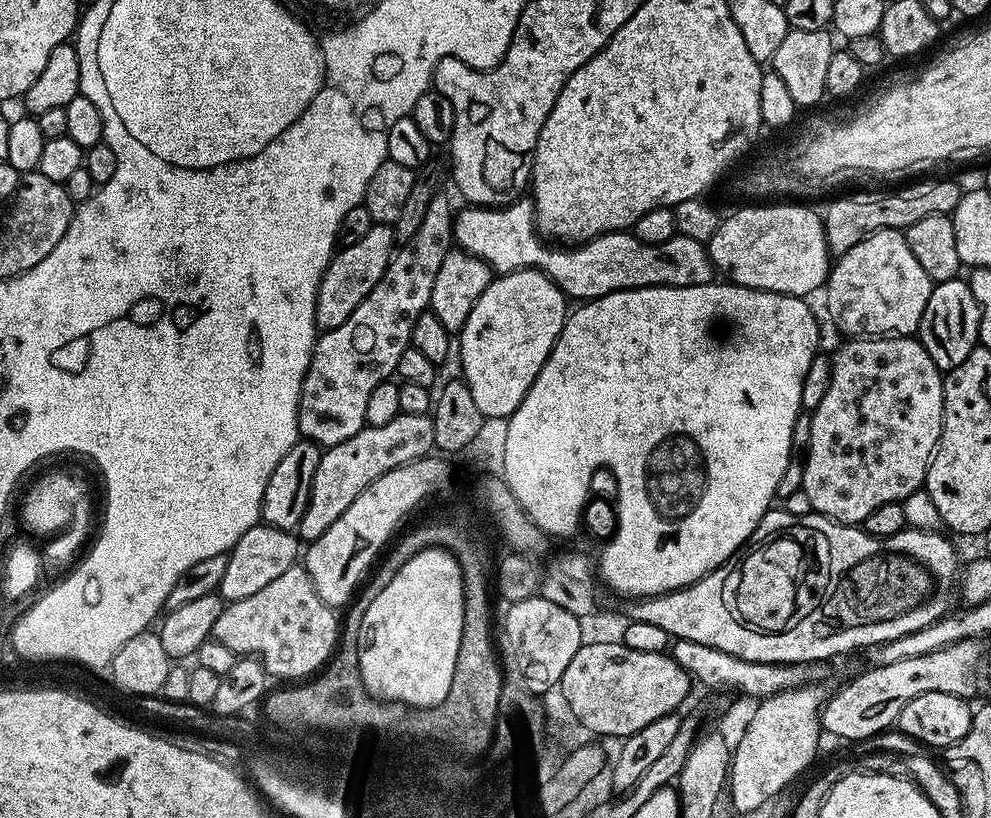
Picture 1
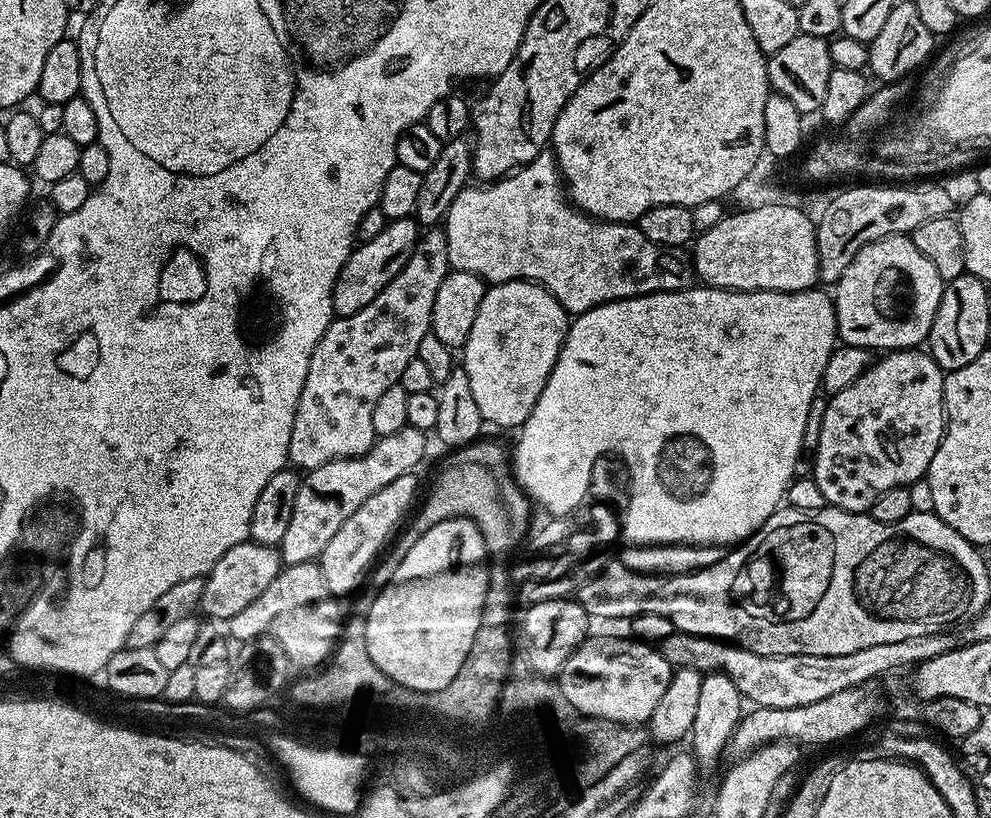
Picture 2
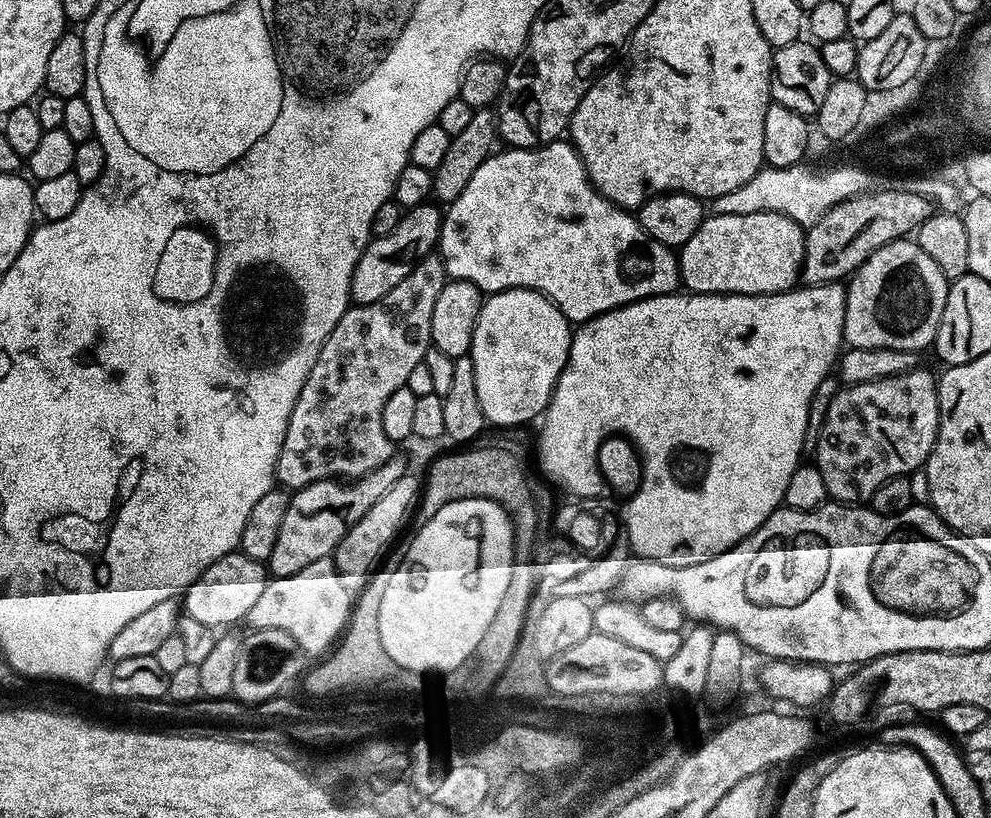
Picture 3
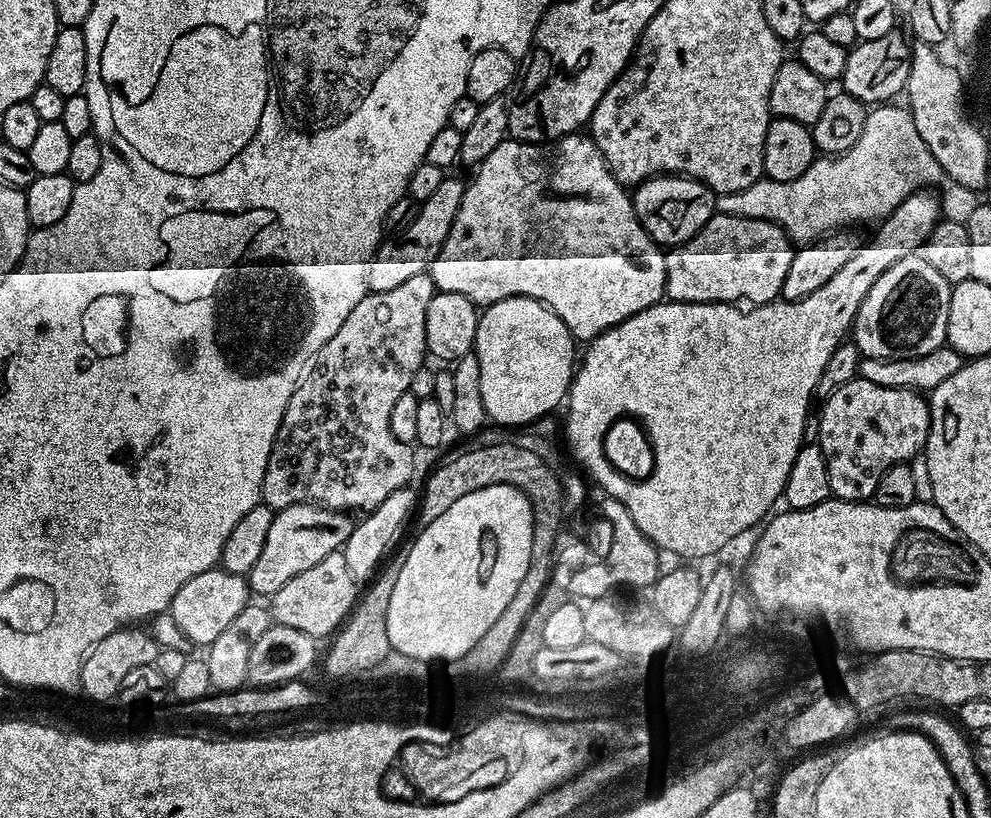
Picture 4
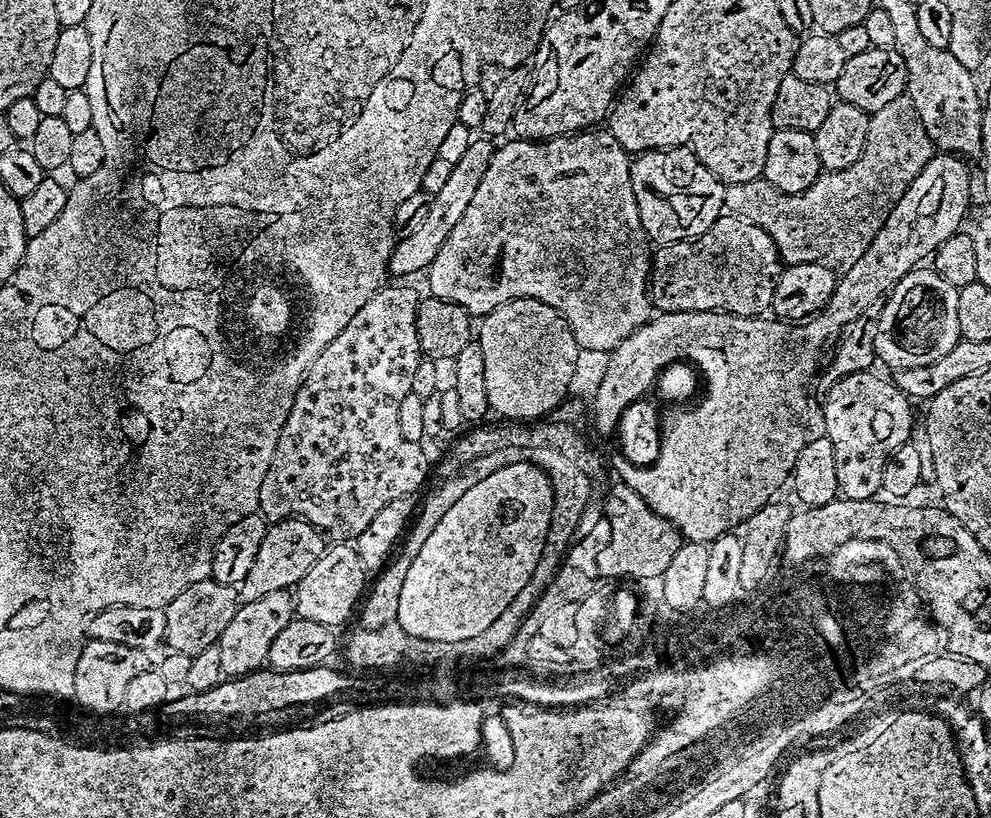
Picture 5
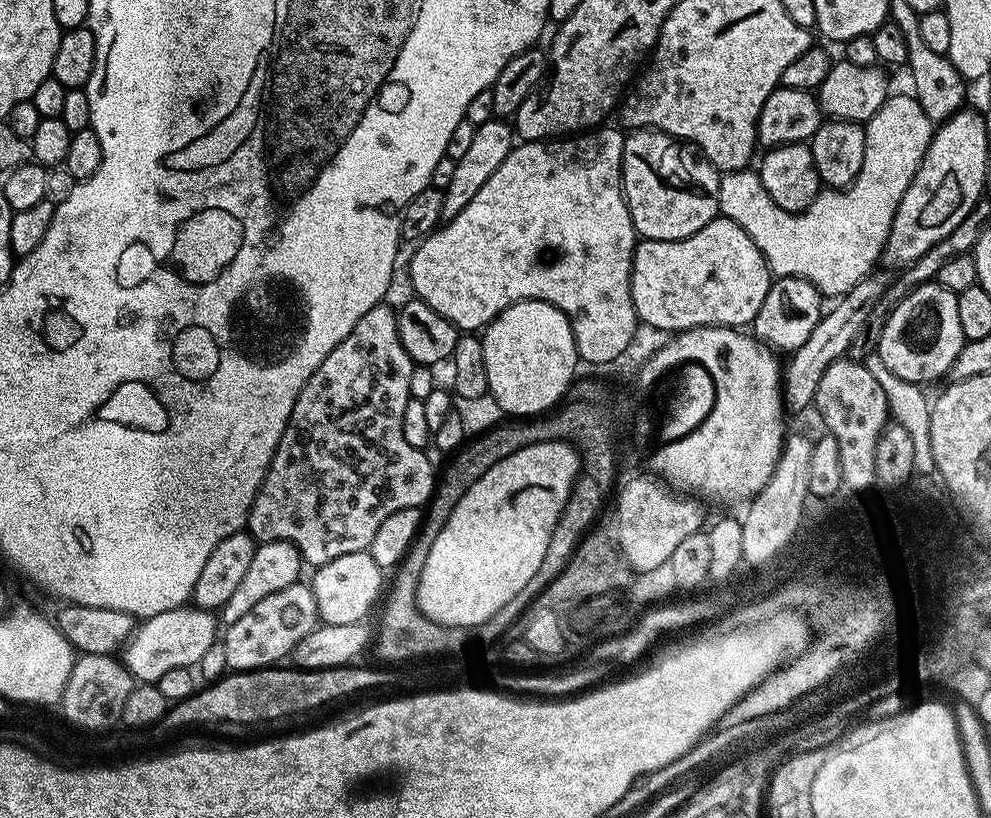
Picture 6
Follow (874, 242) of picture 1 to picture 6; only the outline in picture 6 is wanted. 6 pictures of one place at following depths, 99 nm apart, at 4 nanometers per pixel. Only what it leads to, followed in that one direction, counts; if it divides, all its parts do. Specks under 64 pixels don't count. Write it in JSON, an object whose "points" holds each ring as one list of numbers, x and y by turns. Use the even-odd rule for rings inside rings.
{"points":[[929,282,906,294,894,306,894,314,890,314,880,335,878,355,886,362,886,370,898,374,898,378,928,386,931,380,943,381,947,377,965,342,962,322,958,319,957,293]]}

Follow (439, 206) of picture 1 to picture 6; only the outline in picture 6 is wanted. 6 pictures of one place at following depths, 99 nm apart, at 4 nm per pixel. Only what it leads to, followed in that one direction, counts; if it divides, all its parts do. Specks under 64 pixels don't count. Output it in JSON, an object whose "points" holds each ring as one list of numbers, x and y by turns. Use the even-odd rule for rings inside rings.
{"points":[[381,302,374,306,374,310,366,310,366,314,358,318,358,326,354,326,354,330,350,330,350,334,346,334,346,338,342,338,342,342,338,342,338,346,334,346,330,354,326,354,322,366,318,366,318,370,310,374,306,386,302,386,294,402,294,410,290,414,286,430,278,442,274,458,264,475,264,481,256,491,248,515,246,528,254,539,261,544,279,540,290,541,300,551,301,561,305,565,312,564,313,569,321,568,326,562,334,562,334,558,342,558,342,554,368,551,370,542,374,542,374,533,377,532,378,526,382,526,382,522,386,522,390,514,407,508,423,509,433,499,433,493,436,491,438,472,432,469,432,464,428,461,429,453,425,449,410,446,410,442,406,442,406,434,402,434,402,418,406,414,406,406,410,399,410,374,414,365,410,354,406,354,402,346,402,338,398,338,396,312,388,309,386,305,387,303]]}

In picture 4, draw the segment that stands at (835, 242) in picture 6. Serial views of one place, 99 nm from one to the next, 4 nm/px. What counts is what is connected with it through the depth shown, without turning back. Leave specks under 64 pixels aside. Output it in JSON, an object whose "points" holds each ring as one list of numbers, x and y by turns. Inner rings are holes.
{"points":[[888,120,888,124,880,124,880,128,884,128,884,132,880,132,880,136,876,136,876,140,872,140,872,124,862,126,862,138,858,138,858,142,854,142,854,146,850,146,848,152,841,152,839,154,824,154,812,161,810,167,806,170,806,174,802,174,798,178,794,178,790,182,778,182,777,180,770,180,762,178,758,182,754,182,750,186,746,186,746,190,741,192,731,192,725,196,717,195,716,207,723,215,726,216,741,216,742,218,754,218,755,220,769,220,774,222,786,233,788,239,792,241,793,245,803,246,805,244,814,244,817,240,824,239,825,236,837,231,847,229,849,226,856,226,852,224,864,224,867,220,879,222,895,210,900,203,906,198,910,198,912,193,927,189,929,186,936,186,932,184,945,183,946,177,942,166,938,166,938,162,934,158,934,154,928,156,930,150,924,152,926,142,920,144,922,141,922,134,912,136,912,128,914,122,910,124,892,124,892,120]]}

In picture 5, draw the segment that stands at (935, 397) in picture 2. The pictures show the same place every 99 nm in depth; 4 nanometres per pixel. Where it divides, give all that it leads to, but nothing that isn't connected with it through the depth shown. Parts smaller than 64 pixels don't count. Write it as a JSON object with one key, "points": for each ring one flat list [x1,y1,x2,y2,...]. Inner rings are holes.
{"points":[[869,370,850,374,850,378,842,378,822,398,824,404,823,435,830,440,834,450,834,467,837,474,837,490,845,500,871,500,882,486,882,466,886,466,888,456,898,450,898,446,909,443,913,439,912,408,913,401,908,399,902,390,891,379,883,380]]}

